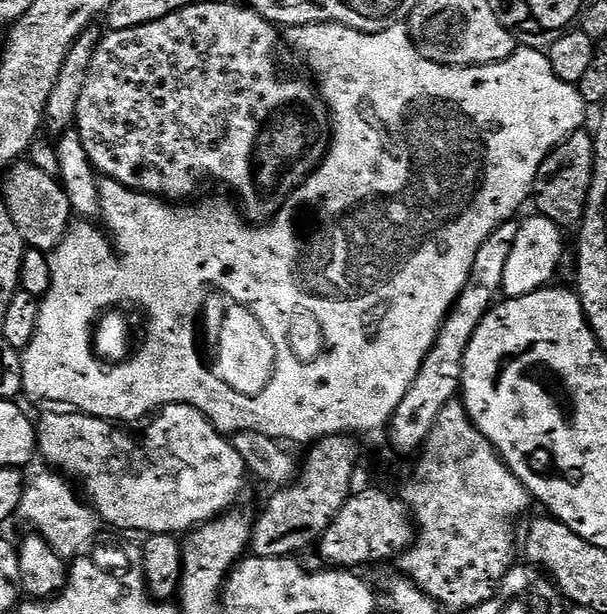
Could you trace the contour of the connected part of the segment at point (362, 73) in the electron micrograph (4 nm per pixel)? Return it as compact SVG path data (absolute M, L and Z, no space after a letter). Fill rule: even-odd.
M316 22L310 26L290 26L284 31L283 38L284 41L285 38L289 41L290 48L309 65L309 70L313 73L312 81L329 110L331 141L325 159L300 187L286 198L280 210L273 215L271 224L261 225L250 224L239 213L238 207L233 207L225 198L209 198L198 206L174 204L157 195L131 190L113 179L102 179L98 183L100 217L113 236L113 246L117 253L105 239L104 232L93 226L97 224L81 220L78 221L78 226L77 223L70 225L64 240L49 254L51 288L45 297L40 299L37 327L33 339L21 356L23 394L26 399L29 397L37 402L53 402L49 404L60 404L82 414L107 418L114 424L126 424L125 422L133 422L136 418L148 419L154 412L166 406L194 405L193 390L189 386L205 386L210 381L209 386L202 388L201 399L196 399L195 405L213 423L213 427L226 436L259 432L263 436L284 440L286 443L312 444L327 434L347 434L358 432L357 430L377 430L380 426L381 429L388 427L395 408L399 408L403 396L407 396L407 388L411 388L415 376L419 376L419 368L435 344L437 333L445 322L445 315L453 309L457 297L463 292L479 248L485 243L487 236L495 232L495 228L510 221L516 215L513 213L524 202L530 201L533 181L547 155L563 139L586 125L587 103L582 98L580 89L574 83L564 82L554 76L548 53L540 50L518 48L507 60L490 66L444 66L427 60L418 52L413 37L409 35L408 25L405 24L392 26L378 34L364 34L334 22ZM213 287L224 294L218 298L207 299L203 317L197 318L201 301L204 300L205 294L212 292ZM129 301L139 304L148 312L145 343L138 350L136 347L125 361L110 364L108 361L102 361L93 348L93 332L99 322L97 317L104 310L109 310L120 302ZM215 310L221 310L223 313L217 328L217 346L207 356L211 362L219 360L219 364L211 364L210 369L202 354L201 337L205 335L204 322L215 322ZM237 310L245 314L245 318L241 318L241 322L245 322L245 334L237 334L237 338L245 338L245 342L249 342L249 346L253 346L253 350L257 350L261 358L245 358L249 374L245 374L245 370L241 369L241 374L233 378L233 370L225 370L225 350L220 348L220 345L225 342L225 334L229 334L229 342L233 342L233 330L241 330L241 326L237 326L237 318L233 318ZM189 322L193 322L194 330ZM262 328L265 328L266 332L257 334L257 330Z

